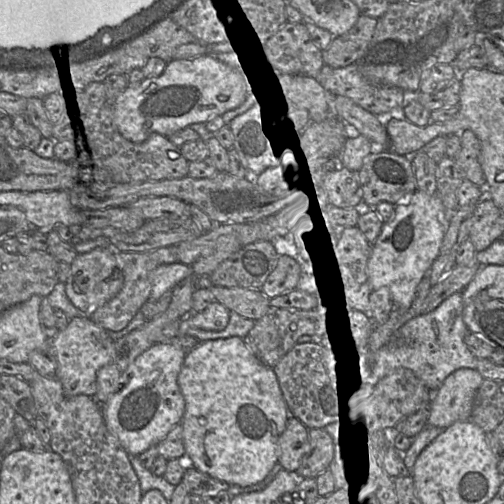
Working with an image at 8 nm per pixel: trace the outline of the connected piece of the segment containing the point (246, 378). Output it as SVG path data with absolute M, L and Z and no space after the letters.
M230 336L199 342L189 350L177 380L185 399L181 421L185 461L229 485L247 487L261 482L278 462L279 437L290 415L273 367L260 361L243 338Z

